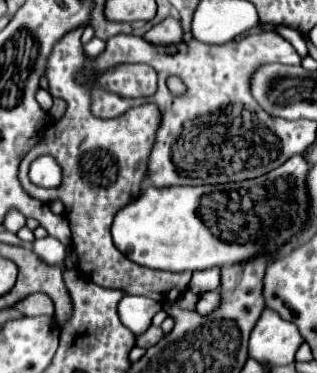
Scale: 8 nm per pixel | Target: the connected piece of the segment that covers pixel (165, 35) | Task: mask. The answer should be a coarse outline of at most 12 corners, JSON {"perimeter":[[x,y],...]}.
{"perimeter":[[166,17],[144,39],[154,45],[182,41],[180,21]]}

